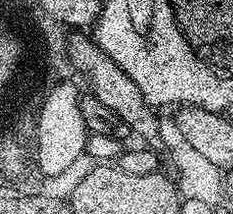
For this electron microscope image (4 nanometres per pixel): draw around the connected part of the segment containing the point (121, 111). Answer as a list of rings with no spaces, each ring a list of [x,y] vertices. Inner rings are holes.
[[[74,31],[67,40],[67,55],[72,71],[85,75],[86,82],[93,87],[90,88],[91,95],[99,98],[99,102],[103,102],[107,110],[116,114],[126,129],[130,128],[135,135],[142,136],[145,139],[142,141],[153,142],[149,140],[155,139],[161,132],[161,124],[157,121],[158,113],[143,98],[139,86],[131,82],[129,75],[111,58],[107,58],[107,54],[103,54],[103,50],[92,37],[87,38],[81,32],[84,31]]]

